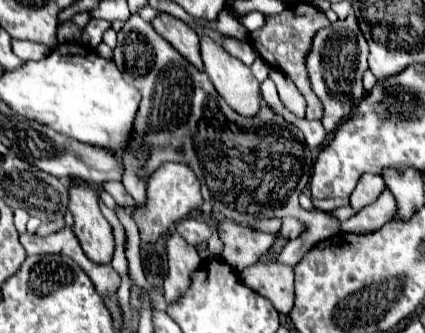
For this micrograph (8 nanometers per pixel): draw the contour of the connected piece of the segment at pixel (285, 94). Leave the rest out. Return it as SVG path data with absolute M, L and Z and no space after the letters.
M271 67L269 69L269 77L273 79L273 83L277 85L277 91L279 91L279 97L281 101L285 103L285 107L289 107L291 111L295 111L295 115L301 115L305 117L305 99L303 95L297 91L295 83L279 69Z

